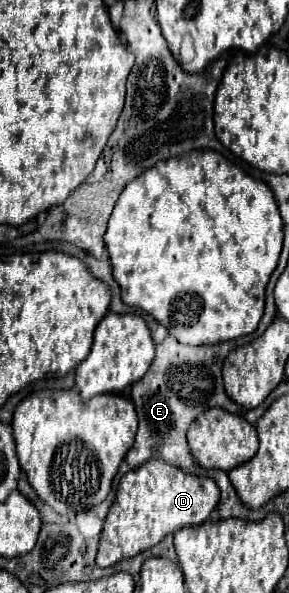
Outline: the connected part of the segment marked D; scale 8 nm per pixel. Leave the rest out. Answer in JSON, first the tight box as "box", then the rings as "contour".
{"box":[97,458,219,568],"contour":[[[151,458],[121,478],[115,502],[109,508],[109,514],[103,524],[97,564],[101,568],[113,566],[159,544],[167,534],[177,532],[179,528],[203,524],[217,508],[217,504],[219,488],[215,480],[185,474],[181,468]]]}

